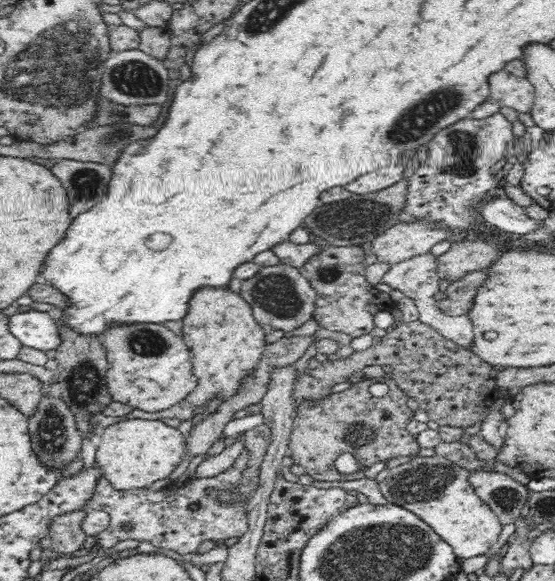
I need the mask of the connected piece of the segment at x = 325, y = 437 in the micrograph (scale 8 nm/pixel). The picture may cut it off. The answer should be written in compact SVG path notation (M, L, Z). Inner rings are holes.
M365 378L355 384L333 392L322 404L303 404L293 418L289 441L289 462L303 466L304 472L315 480L349 482L367 476L367 470L379 461L388 460L398 454L417 454L415 440L406 432L406 421L413 411L407 407L408 396L399 388L395 379L385 380L389 392L384 397L375 397L368 388L382 378ZM350 452L361 461L361 468L351 474L339 473L335 460Z

